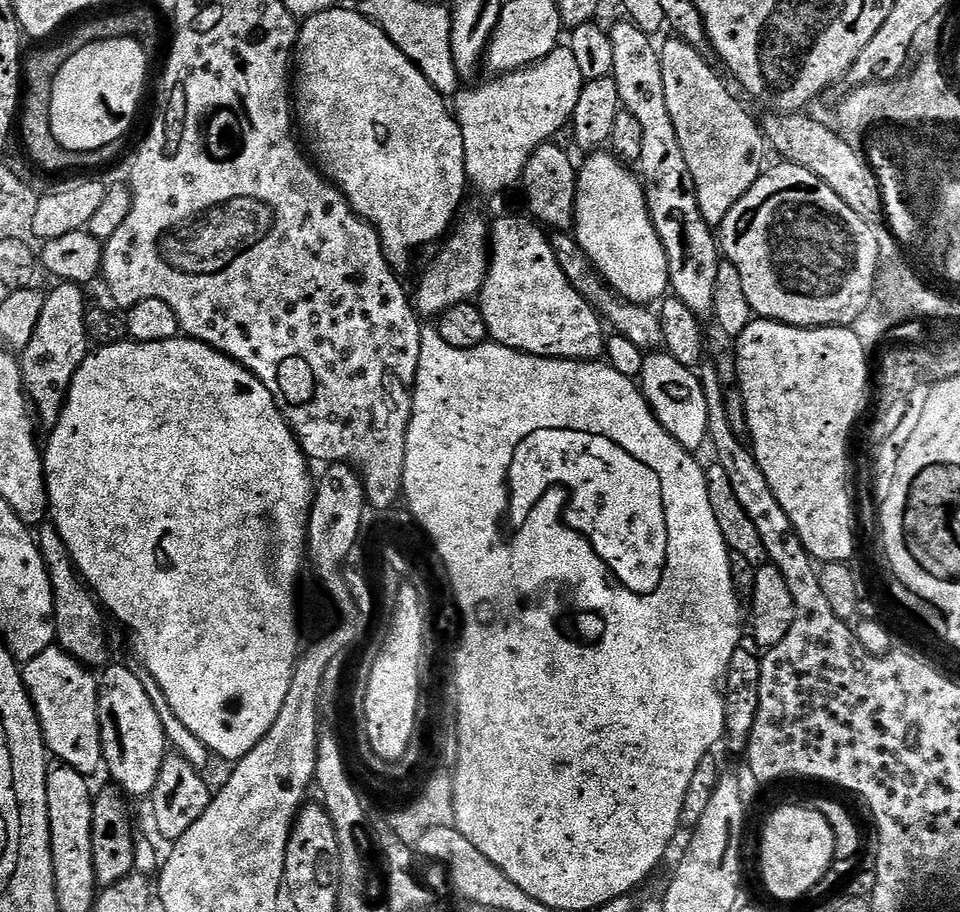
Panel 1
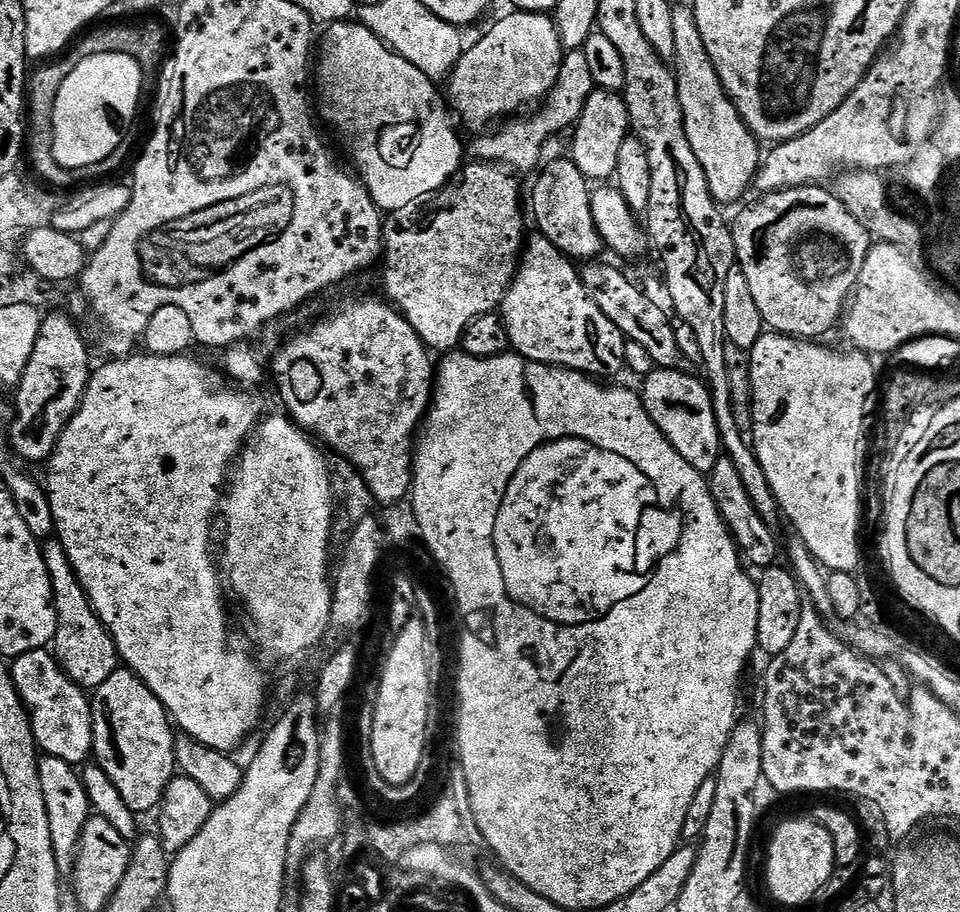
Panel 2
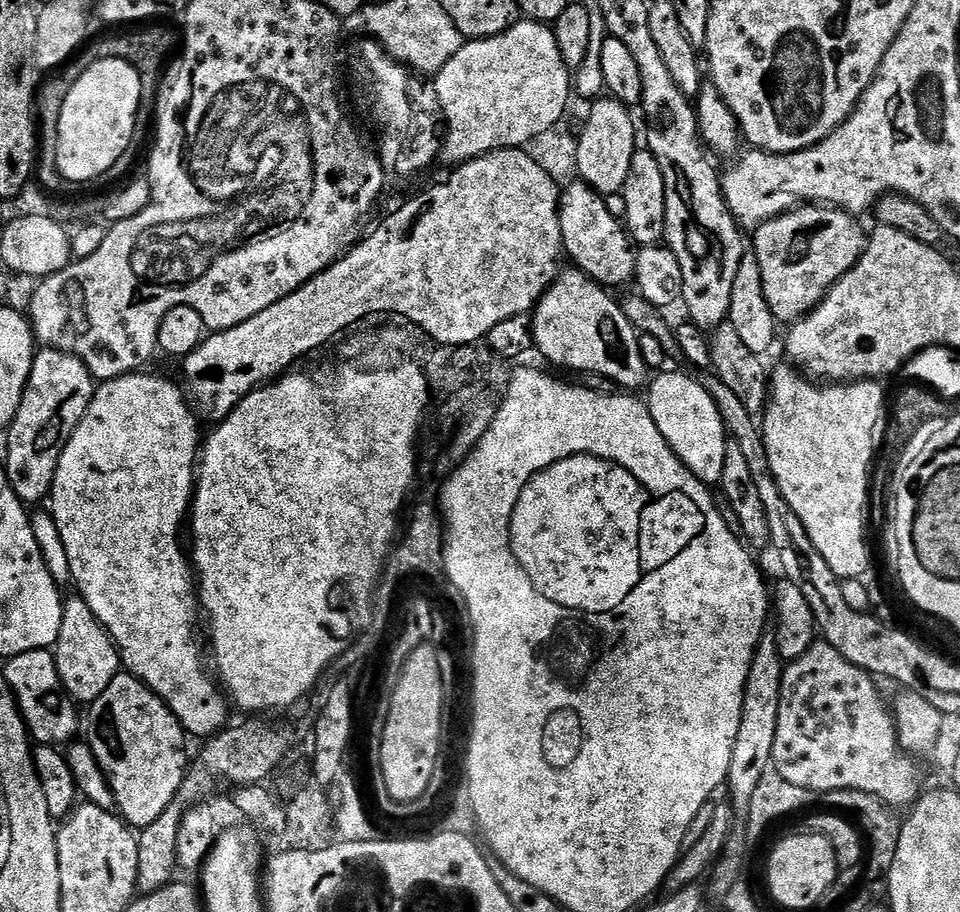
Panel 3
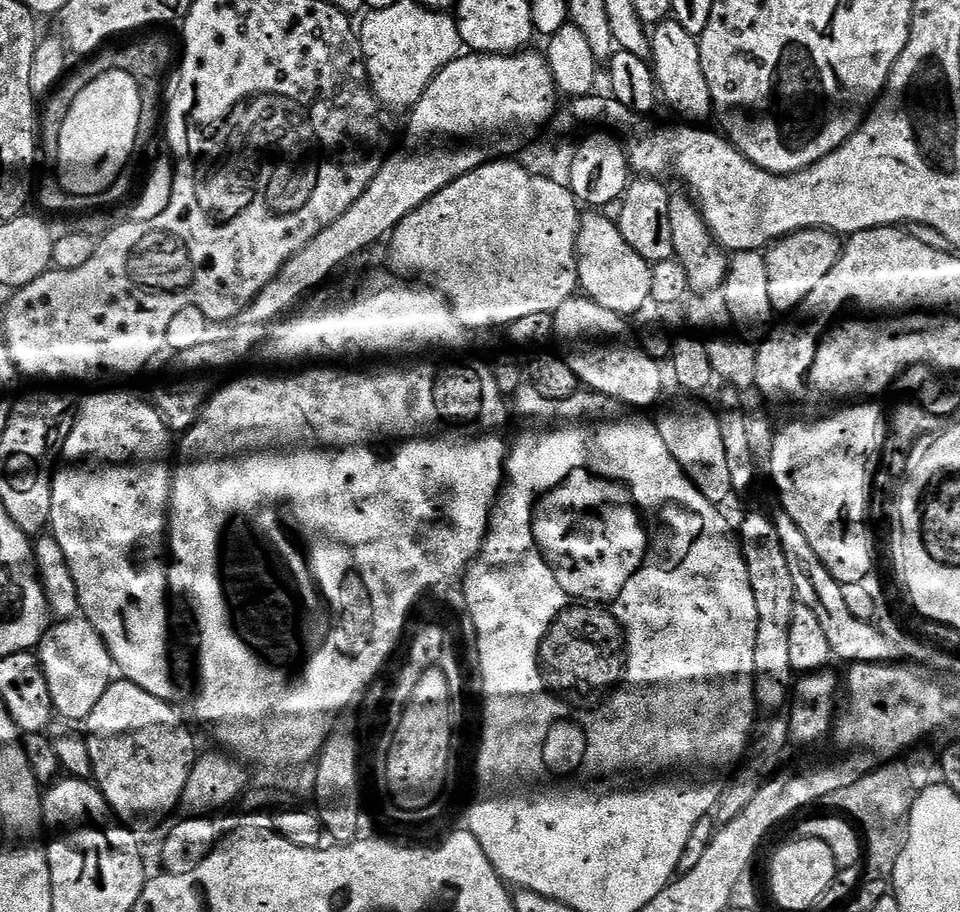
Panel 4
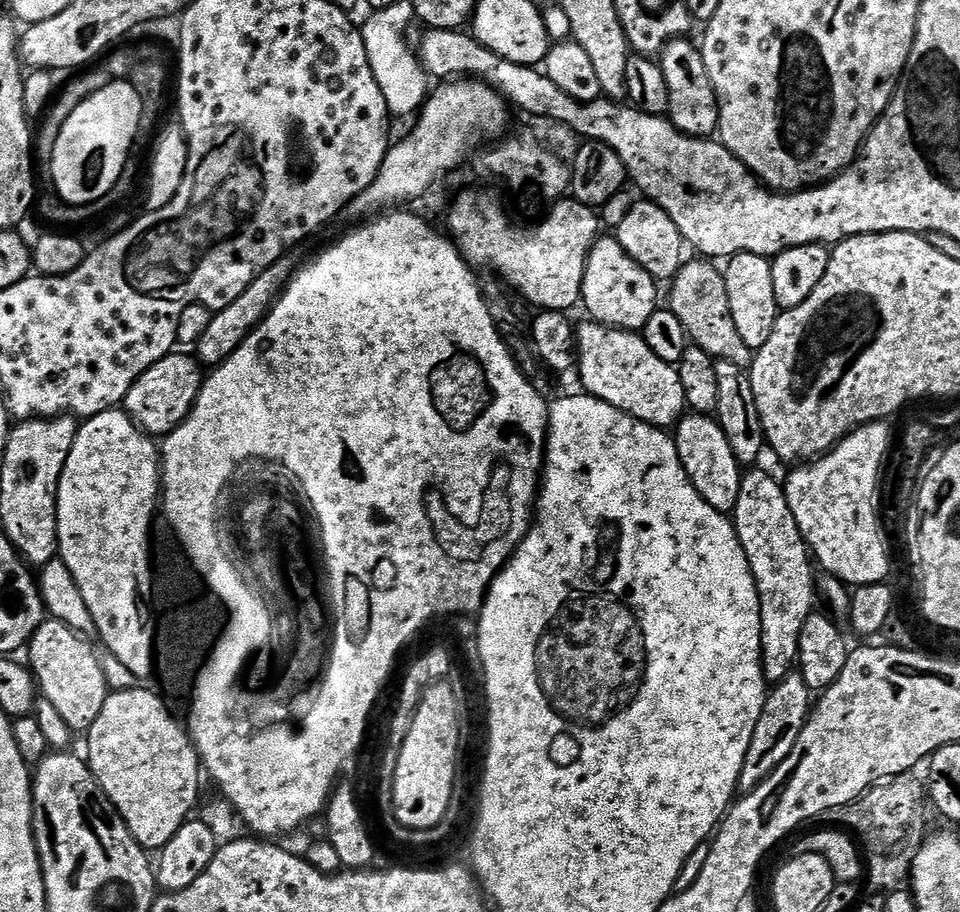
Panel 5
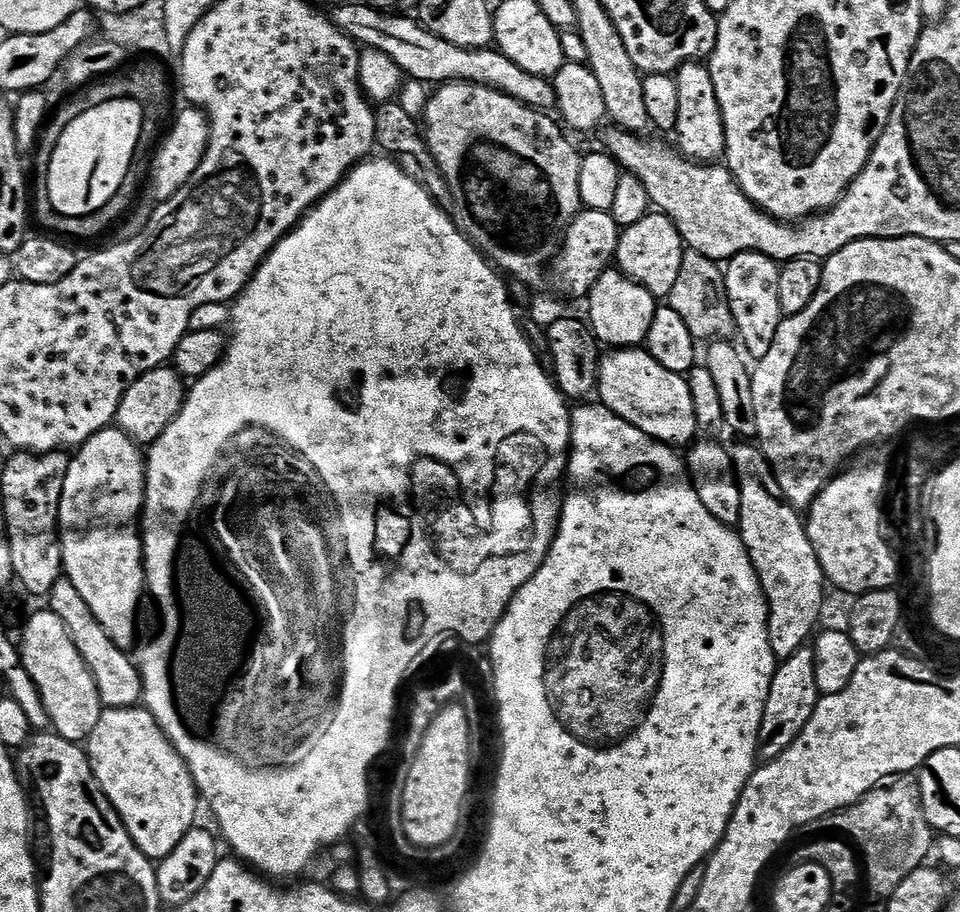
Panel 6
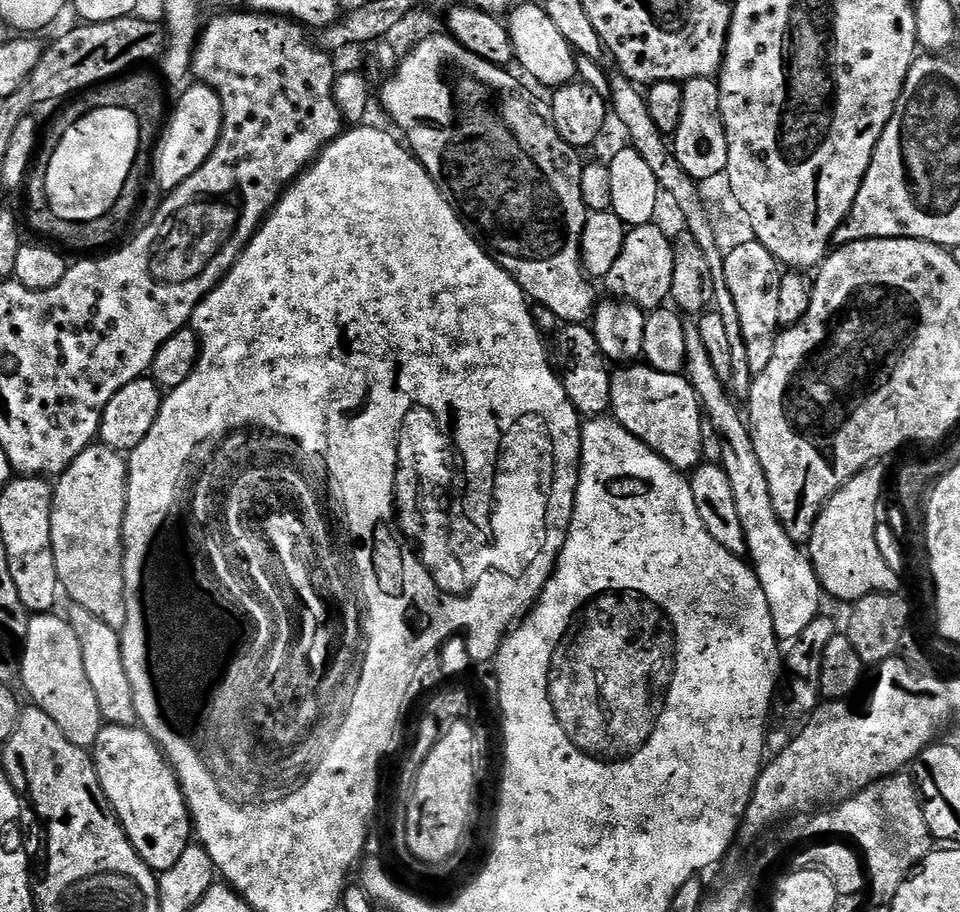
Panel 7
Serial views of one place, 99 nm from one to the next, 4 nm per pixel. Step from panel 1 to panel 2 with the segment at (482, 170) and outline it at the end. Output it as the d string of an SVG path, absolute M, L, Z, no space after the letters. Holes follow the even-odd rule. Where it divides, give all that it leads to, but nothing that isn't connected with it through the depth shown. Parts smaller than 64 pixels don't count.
M582 50L569 51L560 67L558 82L552 87L551 94L547 96L539 109L541 112L537 116L530 117L529 120L513 119L503 125L505 128L501 132L482 137L476 144L476 152L480 155L477 157L484 162L495 162L501 166L507 166L517 173L528 172L532 167L535 169L541 163L540 147L543 146L544 139L554 135L555 132L562 131L563 128L571 129L579 120L593 91L594 85L590 66L586 63L586 54Z

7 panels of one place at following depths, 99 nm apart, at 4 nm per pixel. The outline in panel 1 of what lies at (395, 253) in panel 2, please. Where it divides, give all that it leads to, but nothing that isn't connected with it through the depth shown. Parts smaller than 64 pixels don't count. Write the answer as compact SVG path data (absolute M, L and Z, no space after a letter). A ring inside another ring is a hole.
M468 216L462 220L443 241L444 249L437 254L436 261L421 274L416 292L414 288L414 307L421 317L438 318L447 308L469 303L473 298L479 297L480 287L484 285L488 273L490 224L480 216Z

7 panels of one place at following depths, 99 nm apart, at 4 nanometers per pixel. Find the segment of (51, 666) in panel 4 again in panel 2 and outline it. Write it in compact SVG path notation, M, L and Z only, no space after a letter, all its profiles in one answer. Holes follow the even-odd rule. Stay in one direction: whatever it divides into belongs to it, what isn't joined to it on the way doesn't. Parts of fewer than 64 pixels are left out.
M49 538L43 541L44 561L50 574L52 601L56 607L56 639L54 655L64 673L75 684L85 690L95 690L110 678L121 667L120 651L106 626L98 618L66 550L60 545L59 539Z

